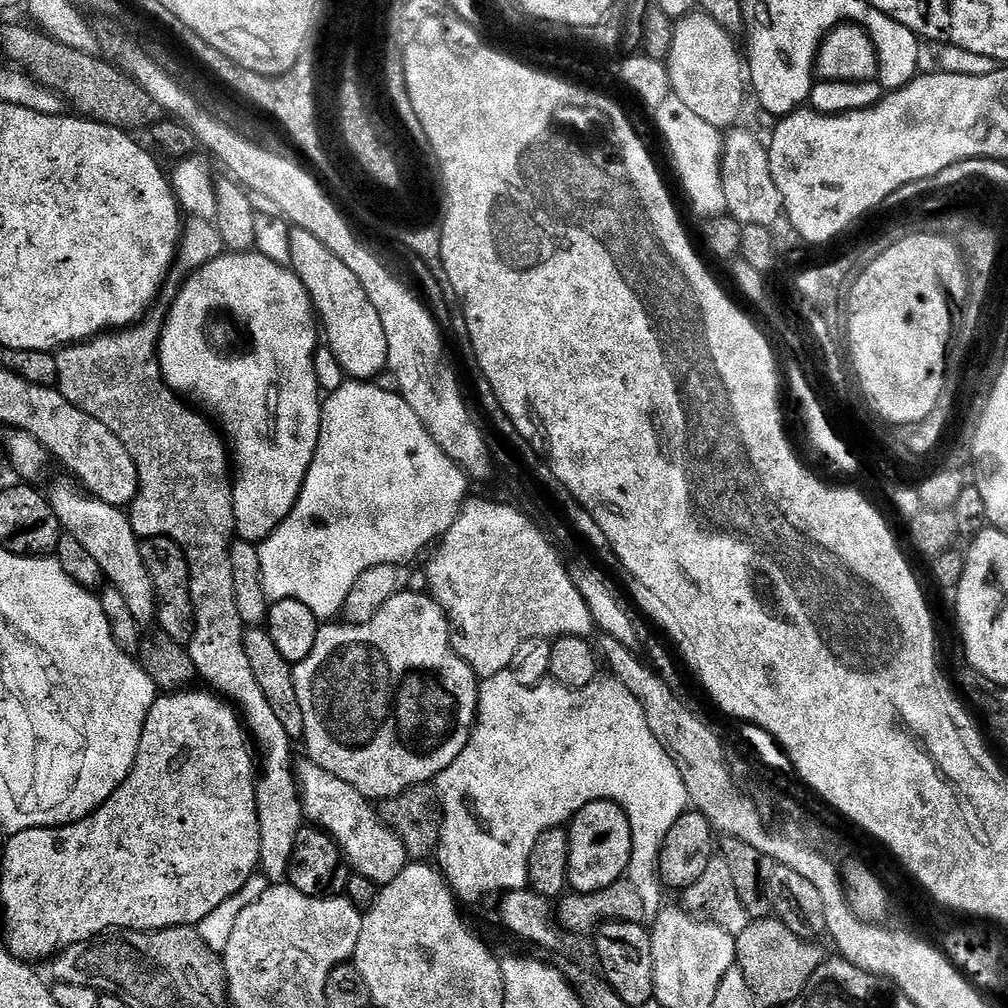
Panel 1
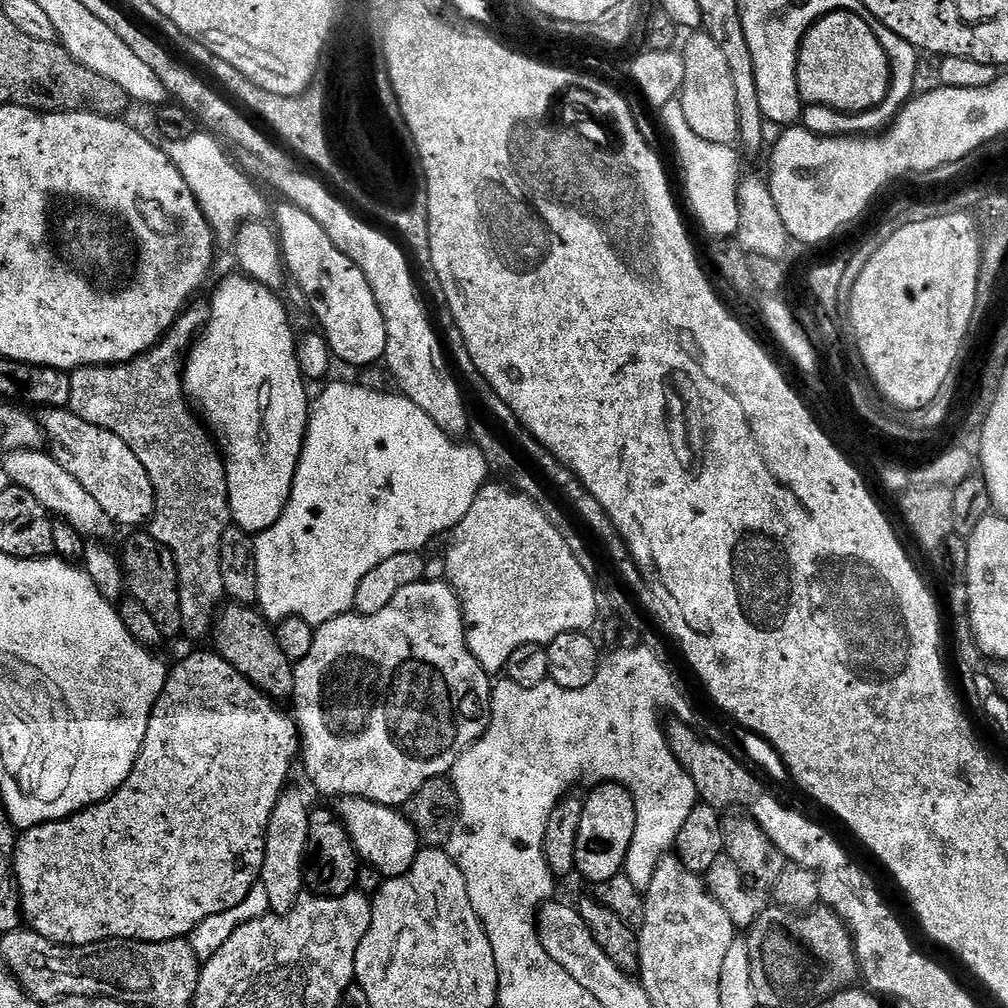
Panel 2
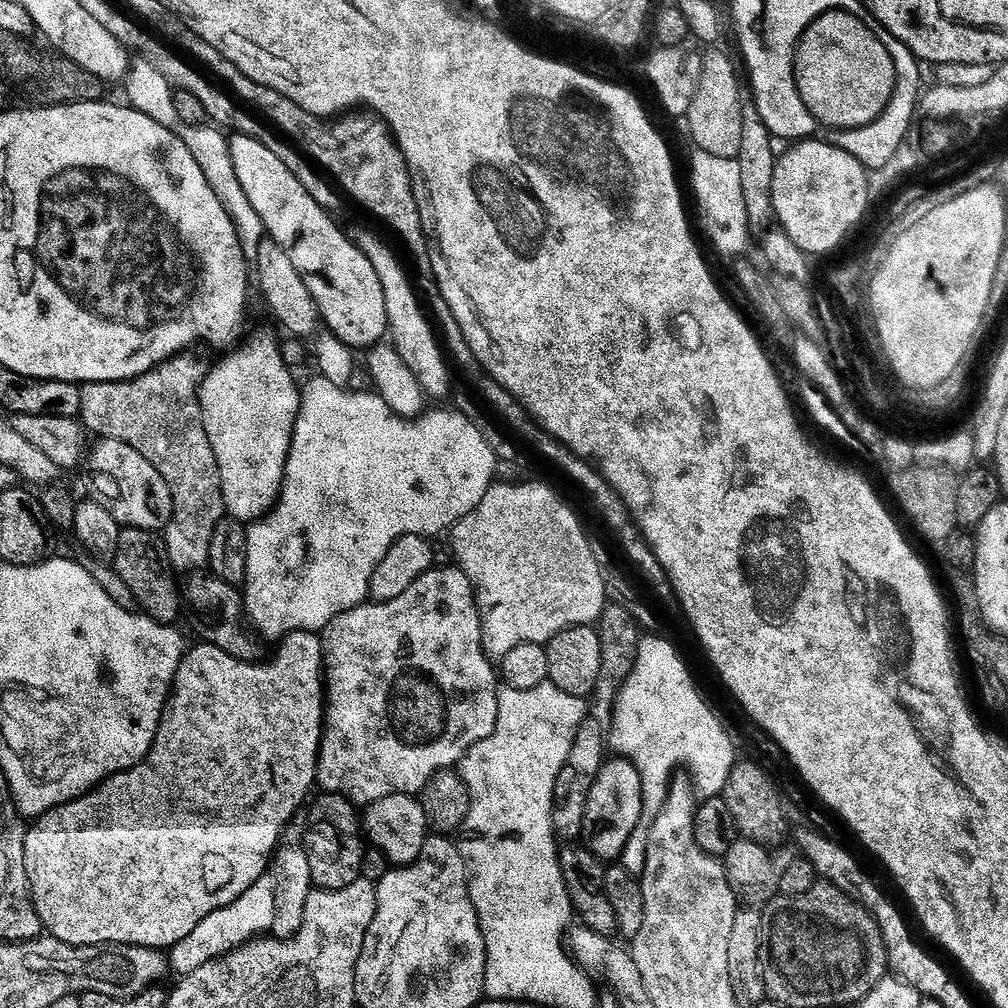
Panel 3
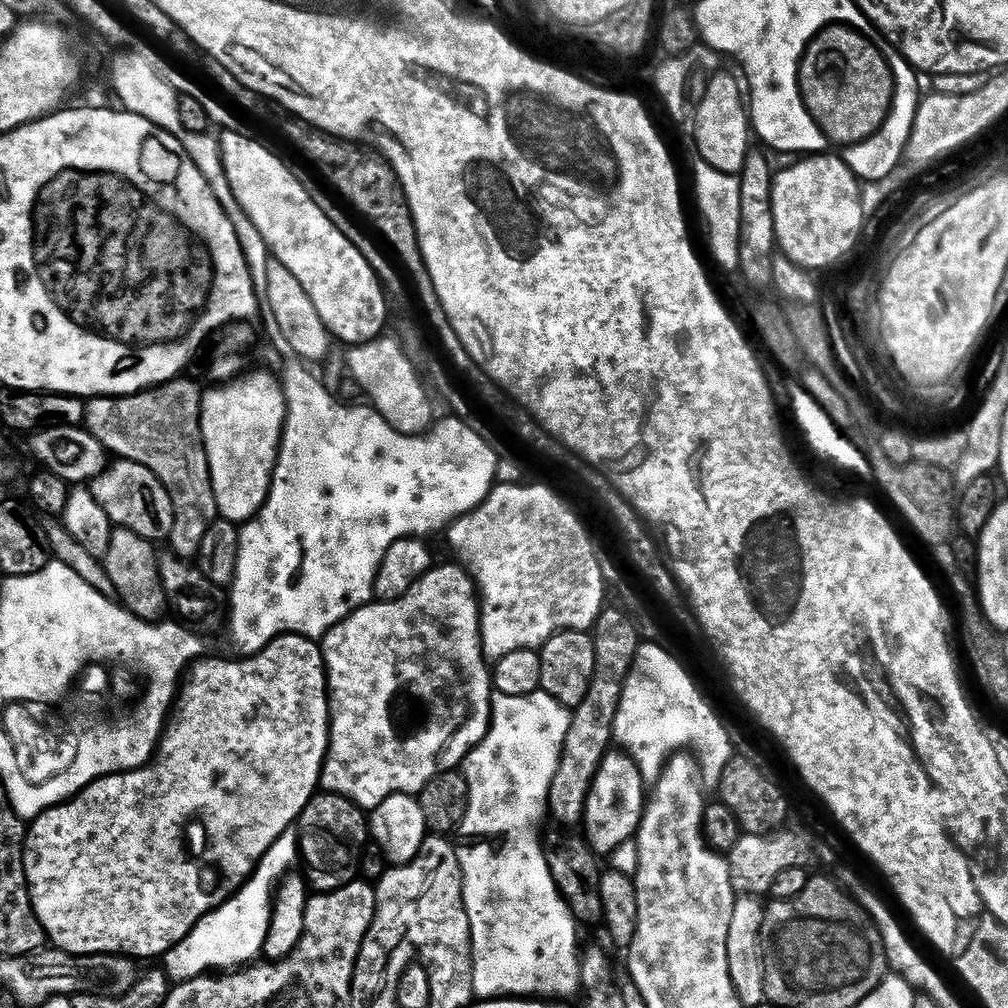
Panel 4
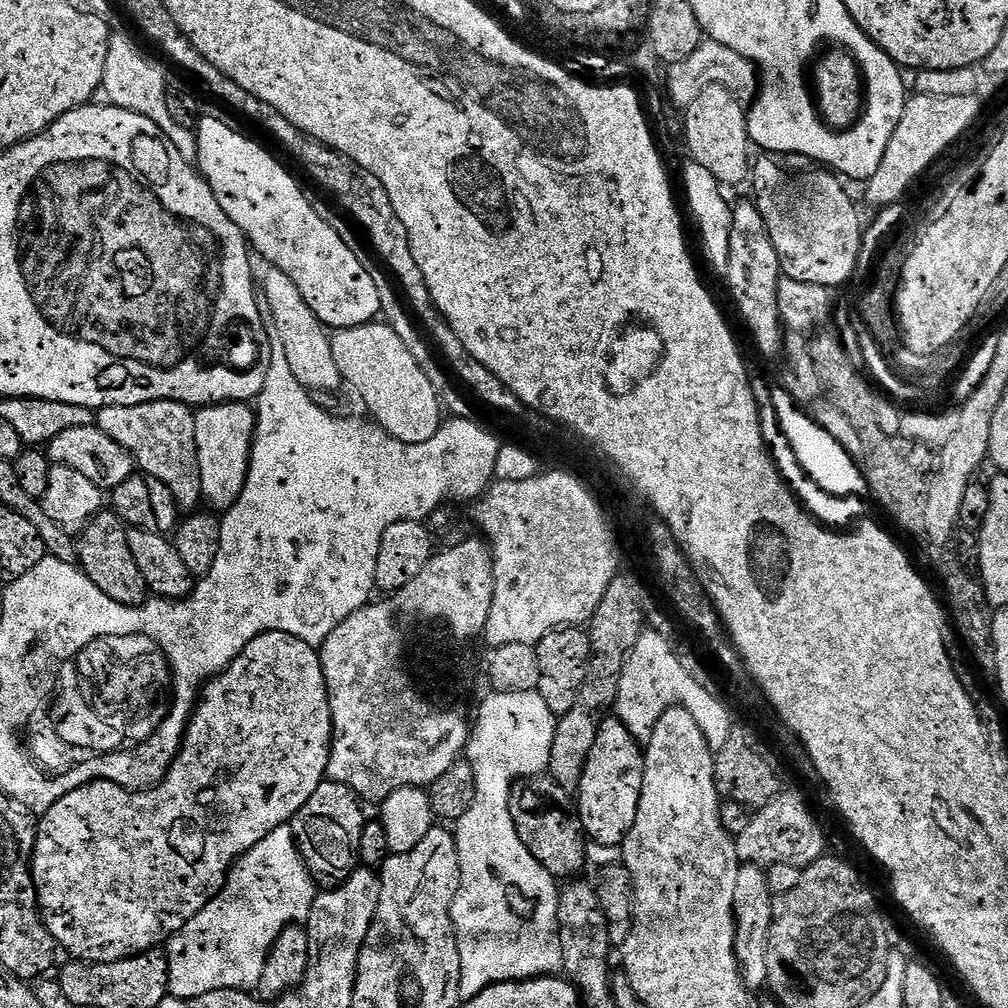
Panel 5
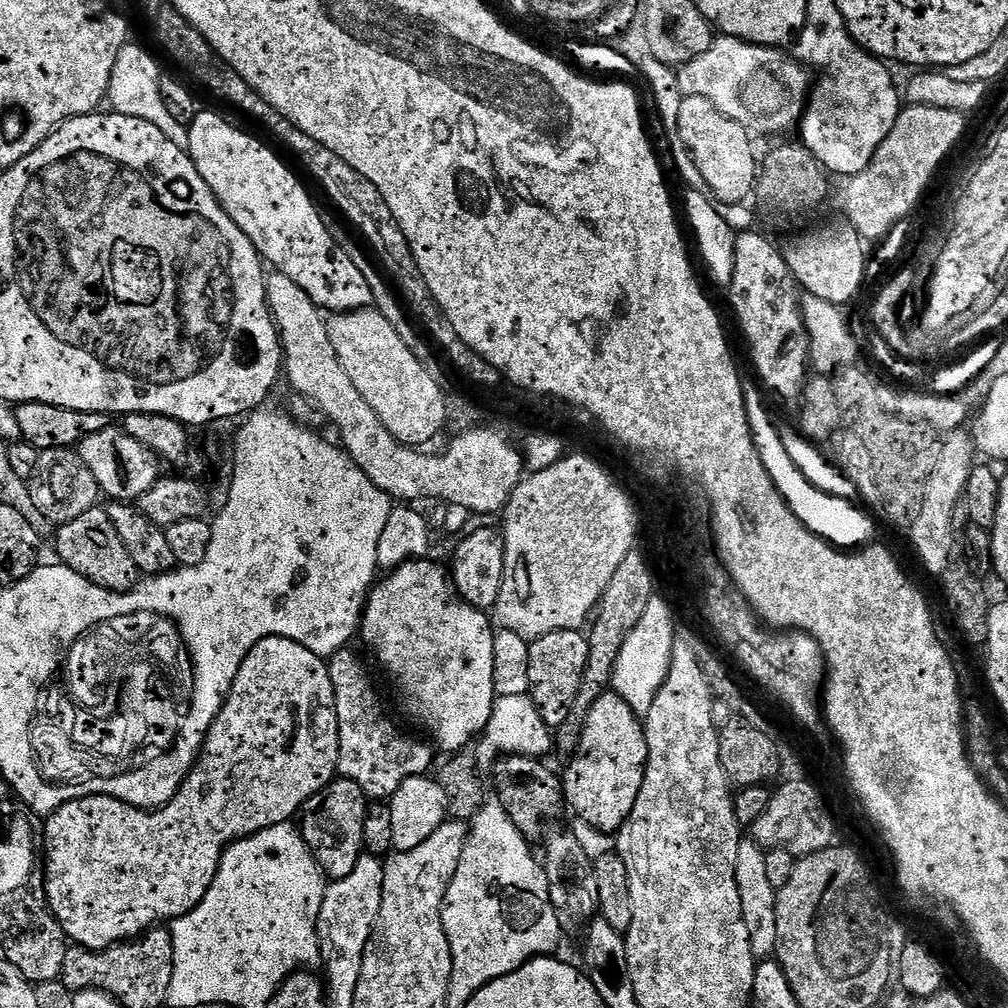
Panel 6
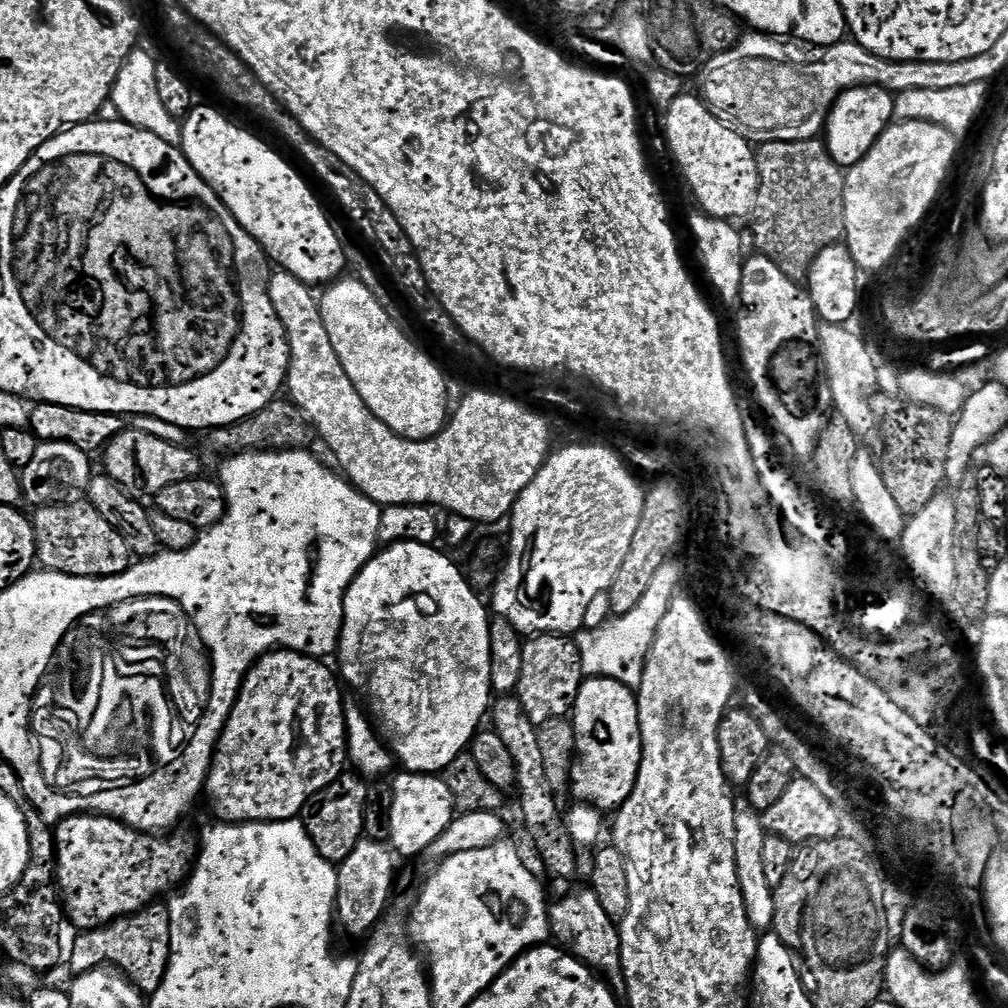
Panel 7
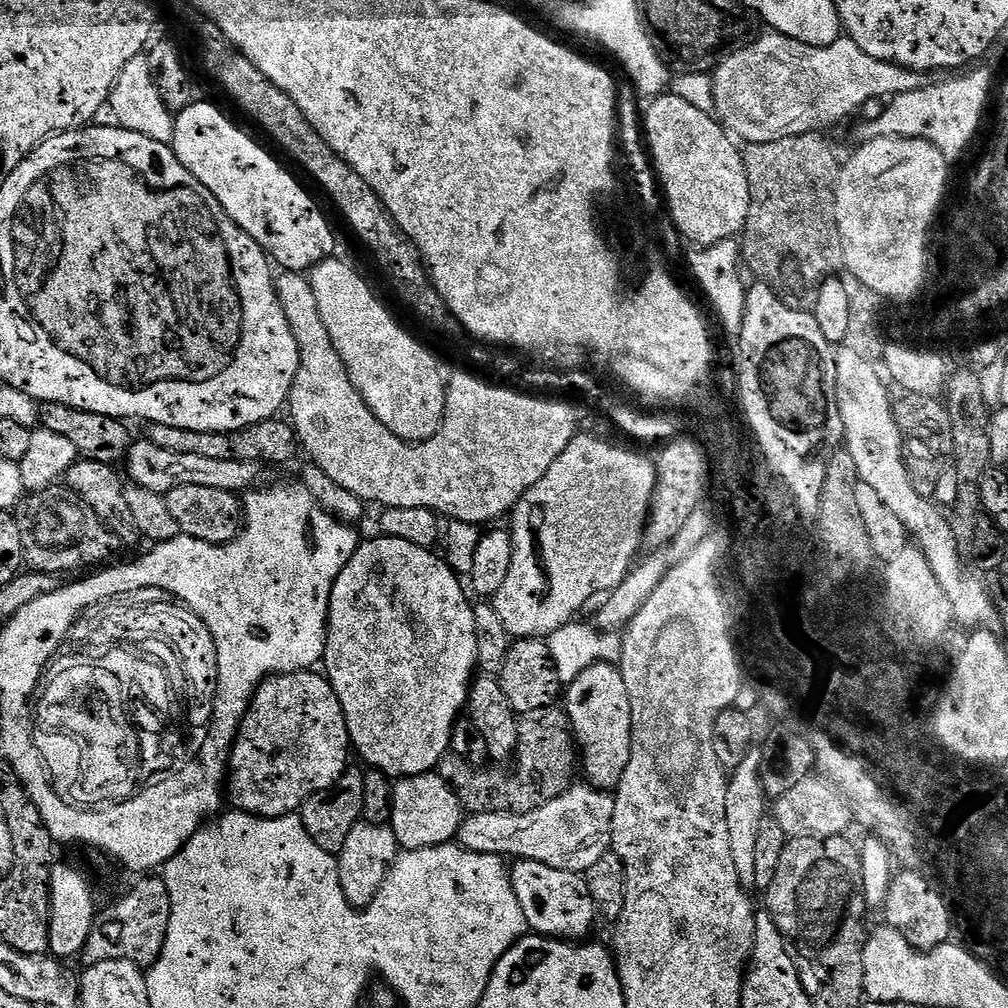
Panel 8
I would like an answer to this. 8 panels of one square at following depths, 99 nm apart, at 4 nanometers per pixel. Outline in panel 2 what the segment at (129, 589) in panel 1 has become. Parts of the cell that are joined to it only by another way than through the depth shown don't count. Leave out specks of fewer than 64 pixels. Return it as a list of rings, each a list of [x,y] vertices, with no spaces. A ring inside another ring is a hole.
[[[18,450],[7,453],[3,460],[2,468],[11,483],[22,490],[30,490],[30,494],[34,494],[34,498],[38,498],[38,502],[42,502],[42,506],[57,521],[69,523],[85,538],[108,538],[106,536],[114,531],[106,510],[98,506],[86,486],[82,486],[82,482],[78,482],[78,478],[73,478],[68,471],[62,470],[62,466],[58,466],[58,462],[47,451]]]

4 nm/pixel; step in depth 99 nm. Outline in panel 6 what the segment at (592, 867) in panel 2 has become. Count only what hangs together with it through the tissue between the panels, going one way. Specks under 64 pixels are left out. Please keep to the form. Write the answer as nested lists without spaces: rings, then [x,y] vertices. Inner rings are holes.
[[[614,691],[605,692],[596,699],[594,706],[590,706],[587,716],[583,717],[580,745],[569,760],[572,761],[569,762],[568,769],[562,772],[565,805],[569,809],[573,808],[577,817],[590,822],[598,830],[611,834],[619,832],[626,818],[630,818],[634,802],[638,802],[638,790],[642,790],[644,767],[648,761],[646,734],[641,717]]]

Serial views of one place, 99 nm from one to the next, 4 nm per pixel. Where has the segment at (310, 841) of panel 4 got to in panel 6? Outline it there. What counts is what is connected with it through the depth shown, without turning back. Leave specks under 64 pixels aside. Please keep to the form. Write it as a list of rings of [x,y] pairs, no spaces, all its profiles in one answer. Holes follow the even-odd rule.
[[[337,778],[318,794],[306,801],[298,813],[298,831],[304,845],[312,853],[321,872],[329,881],[346,878],[358,866],[360,857],[365,855],[362,838],[362,818],[366,814],[369,801],[358,785],[343,778]]]

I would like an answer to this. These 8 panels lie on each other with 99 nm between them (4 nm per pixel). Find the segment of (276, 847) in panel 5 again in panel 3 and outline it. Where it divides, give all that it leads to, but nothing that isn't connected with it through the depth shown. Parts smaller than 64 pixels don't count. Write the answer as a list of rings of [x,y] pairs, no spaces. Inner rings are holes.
[[[265,878],[254,882],[254,886],[250,886],[250,890],[246,890],[246,894],[242,894],[242,898],[238,898],[230,906],[202,918],[202,922],[198,922],[198,926],[194,926],[194,930],[190,934],[186,934],[186,938],[182,938],[182,942],[178,942],[170,949],[171,971],[177,972],[177,977],[180,978],[189,976],[191,972],[198,970],[198,966],[206,966],[206,962],[216,960],[219,956],[226,956],[236,948],[243,948],[249,940],[257,939],[261,934],[267,933],[273,922],[274,883],[271,879]]]

